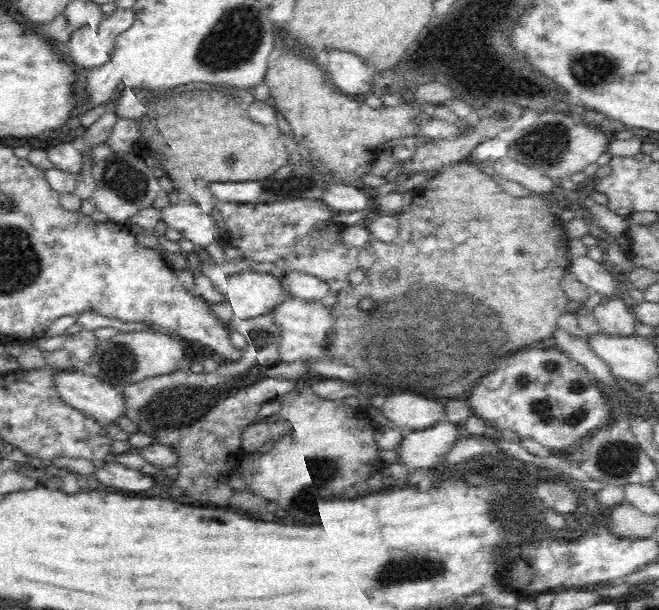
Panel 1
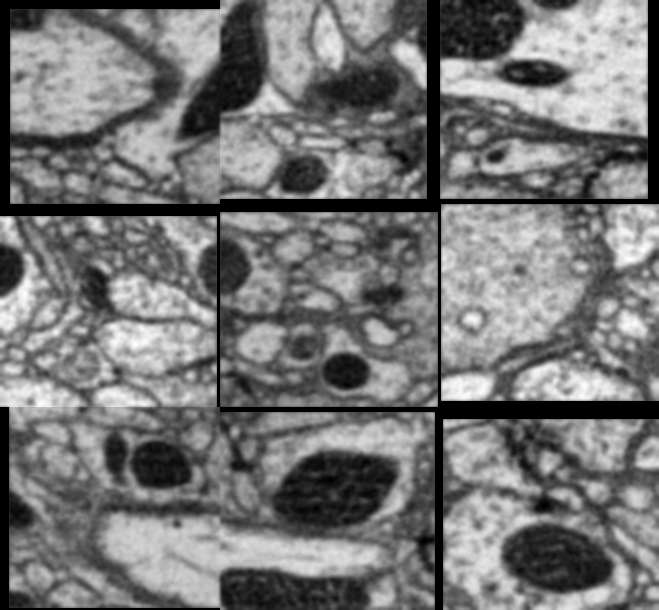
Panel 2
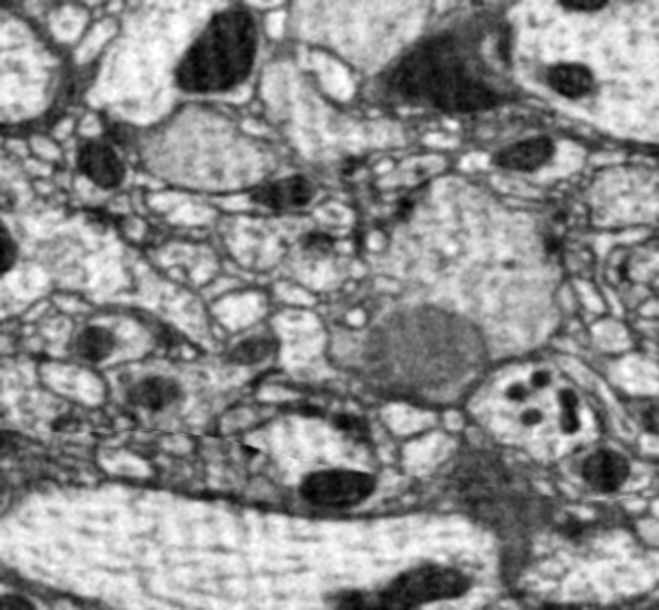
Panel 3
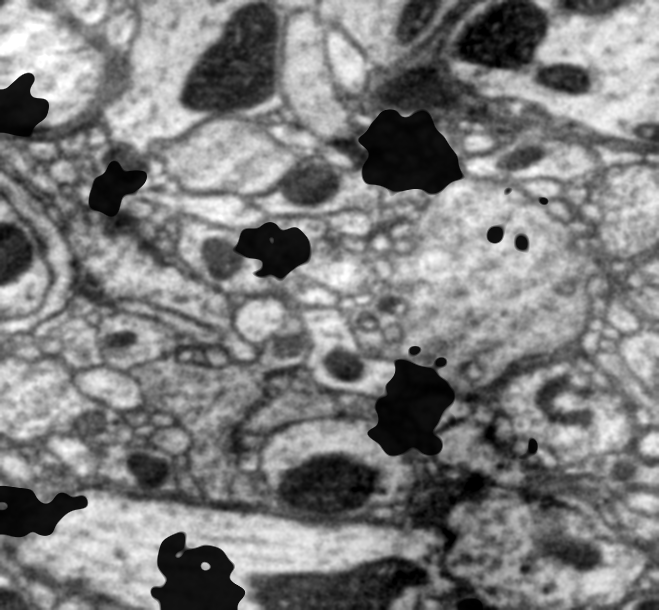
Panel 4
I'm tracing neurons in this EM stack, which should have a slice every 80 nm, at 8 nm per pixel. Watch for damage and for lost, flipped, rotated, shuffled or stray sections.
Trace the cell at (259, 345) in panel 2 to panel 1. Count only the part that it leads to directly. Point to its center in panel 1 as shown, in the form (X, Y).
(247, 294)

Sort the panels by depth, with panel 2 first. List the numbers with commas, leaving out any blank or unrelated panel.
2, 4, 3, 1

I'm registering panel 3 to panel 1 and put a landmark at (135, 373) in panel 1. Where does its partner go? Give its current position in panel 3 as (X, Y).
(109, 358)

